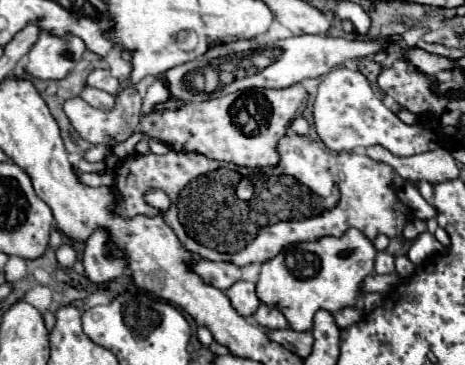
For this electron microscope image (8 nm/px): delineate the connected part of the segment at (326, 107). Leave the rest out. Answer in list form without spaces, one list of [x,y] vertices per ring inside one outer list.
[[[339,67],[323,75],[313,103],[313,115],[315,115],[315,129],[321,141],[331,151],[351,151],[355,147],[381,145],[389,149],[393,155],[409,157],[431,151],[431,141],[433,149],[441,149],[435,131],[431,131],[425,125],[415,125],[415,127],[405,125],[391,109],[387,109],[381,103],[381,99],[373,95],[365,75],[361,71],[351,71],[347,67]]]

